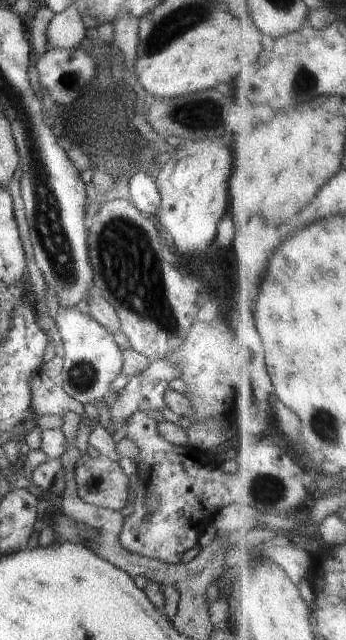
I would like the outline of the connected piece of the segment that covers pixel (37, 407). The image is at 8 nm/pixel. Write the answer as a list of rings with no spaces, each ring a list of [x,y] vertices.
[[[40,370],[34,371],[30,377],[32,391],[31,409],[34,415],[58,414],[66,415],[70,411],[81,415],[84,405],[72,399],[60,386],[58,380],[50,379]]]

